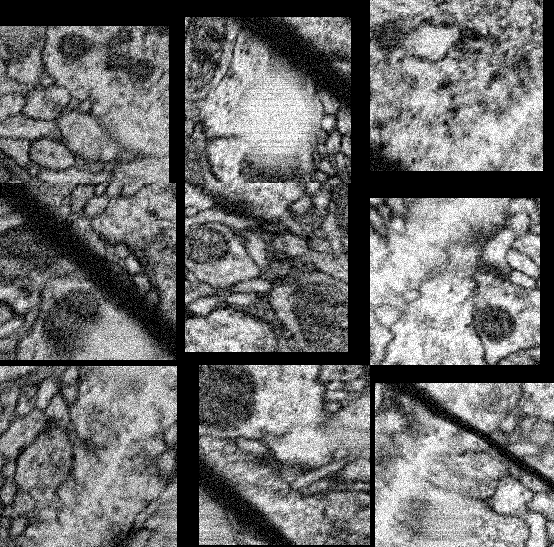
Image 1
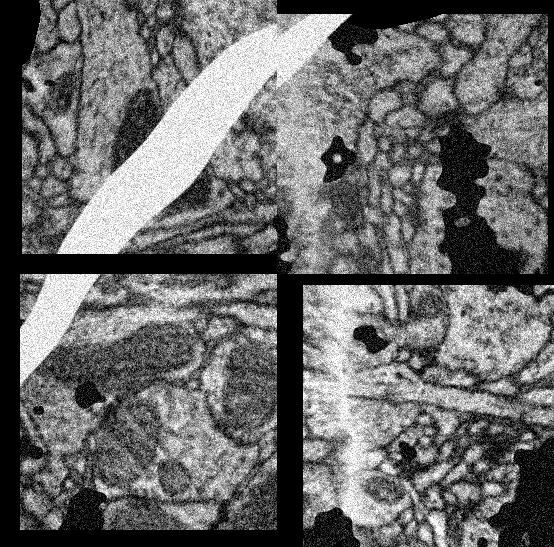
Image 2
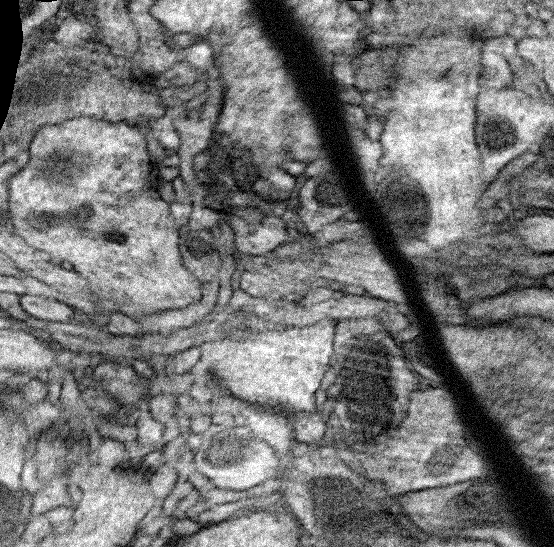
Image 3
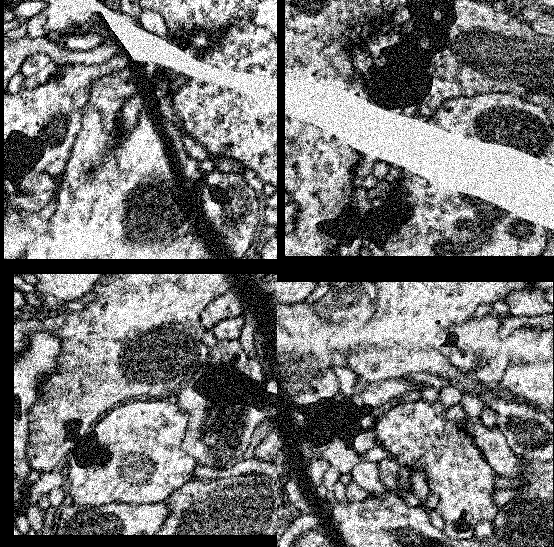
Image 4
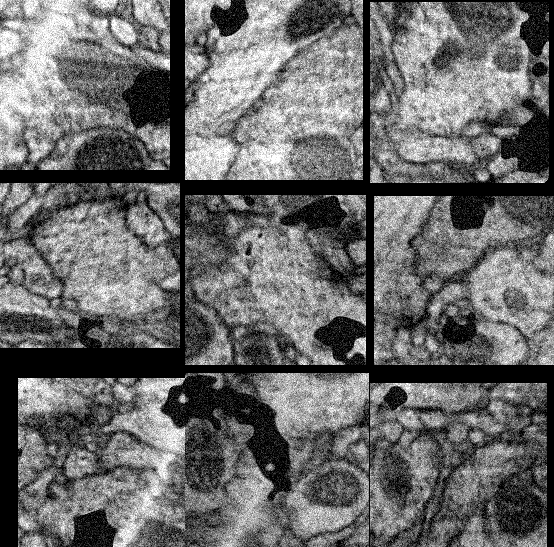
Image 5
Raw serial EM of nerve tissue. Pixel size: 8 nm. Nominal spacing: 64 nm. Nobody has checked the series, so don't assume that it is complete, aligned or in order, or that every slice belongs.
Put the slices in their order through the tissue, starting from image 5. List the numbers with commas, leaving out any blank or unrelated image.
5, 4, 1, 3, 2

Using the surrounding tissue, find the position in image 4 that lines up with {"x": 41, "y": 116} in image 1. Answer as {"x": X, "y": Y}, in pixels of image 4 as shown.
{"x": 531, "y": 310}

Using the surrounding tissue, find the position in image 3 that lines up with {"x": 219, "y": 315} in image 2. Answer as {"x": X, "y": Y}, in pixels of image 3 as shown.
{"x": 401, "y": 316}

